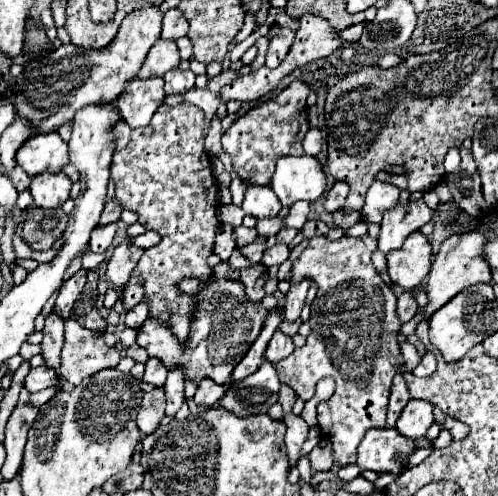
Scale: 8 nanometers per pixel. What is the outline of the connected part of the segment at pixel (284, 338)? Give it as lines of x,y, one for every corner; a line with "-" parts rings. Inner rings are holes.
275,331
271,341
269,341
269,347
265,351
265,359
271,361
271,363
277,363
277,361
285,359
287,355
291,355
293,349
295,349
295,345
293,345
291,337
281,333
281,331

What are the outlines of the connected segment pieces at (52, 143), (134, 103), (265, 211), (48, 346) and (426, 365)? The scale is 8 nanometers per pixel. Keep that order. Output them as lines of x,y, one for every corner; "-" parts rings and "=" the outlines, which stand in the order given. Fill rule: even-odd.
59,133
33,135
25,141
25,147
19,147
15,161
29,177
59,173
69,163
67,143
59,137
=
161,77
133,79
125,85
125,91
119,95
117,109
129,127
145,127
149,125
149,119
163,103
163,99
165,93
=
249,185
245,201
243,201
243,211
247,215
253,215
255,219
275,217
281,211
281,203
279,203
277,195
273,195
271,187
=
51,313
45,319
43,341
41,341
41,355
43,355
47,367
59,371
61,349
63,349
63,319
57,317
57,313
55,315
=
425,353
423,359
421,359
421,363
413,369
413,375
415,375
415,377
427,377
427,375
431,375
435,369
437,369
437,359
435,359
435,355
433,355
433,353

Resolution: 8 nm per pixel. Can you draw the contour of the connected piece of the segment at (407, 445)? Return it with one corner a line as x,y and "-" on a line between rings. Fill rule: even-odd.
369,429
359,445
359,469
401,475
409,457
417,451
413,439
405,439
397,429

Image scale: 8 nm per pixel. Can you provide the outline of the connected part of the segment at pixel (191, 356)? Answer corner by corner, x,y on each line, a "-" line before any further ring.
183,279
179,291
195,295
195,311
191,315
191,327
187,341
179,341
167,323
159,319
147,319
141,329
137,329
137,345
141,345
149,357
157,357
165,363
167,369
183,369
185,379
199,383
201,379
213,379
215,383
227,387
235,365
245,357
261,327
265,323
265,309
261,303
249,303
245,299
245,287
239,279
209,279
201,283
197,279

